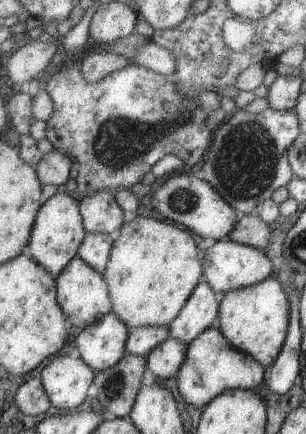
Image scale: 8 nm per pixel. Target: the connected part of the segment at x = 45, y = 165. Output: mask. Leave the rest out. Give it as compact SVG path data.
M52 150L39 159L35 172L42 186L65 184L69 178L70 166L73 161L69 156Z

